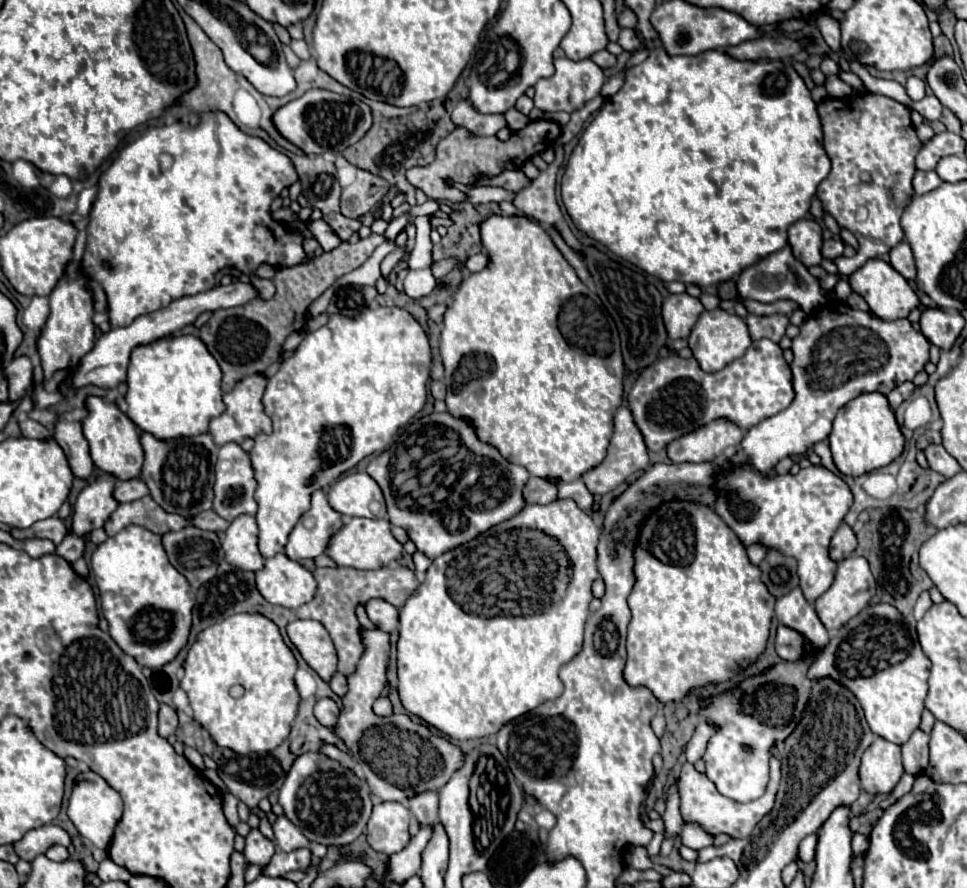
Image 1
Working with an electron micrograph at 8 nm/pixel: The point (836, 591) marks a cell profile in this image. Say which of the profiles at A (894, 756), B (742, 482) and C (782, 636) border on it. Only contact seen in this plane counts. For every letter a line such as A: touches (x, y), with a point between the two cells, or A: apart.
A: apart
B: touches (829, 586)
C: apart

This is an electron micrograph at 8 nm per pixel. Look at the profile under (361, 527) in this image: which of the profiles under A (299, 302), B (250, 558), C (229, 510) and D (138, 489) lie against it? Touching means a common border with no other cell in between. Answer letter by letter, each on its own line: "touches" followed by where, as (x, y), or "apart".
A: apart
B: apart
C: apart
D: apart

